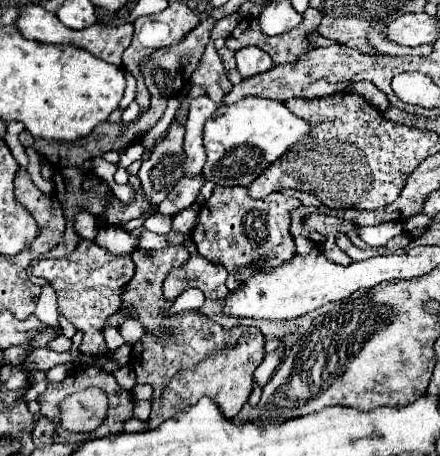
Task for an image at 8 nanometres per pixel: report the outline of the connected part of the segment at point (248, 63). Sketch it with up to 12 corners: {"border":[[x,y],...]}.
{"border":[[258,47],[236,51],[244,79],[272,69],[270,55]]}

